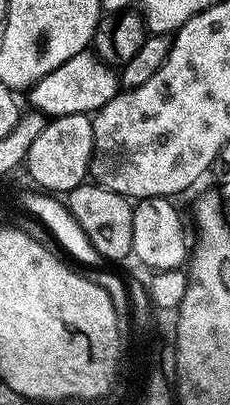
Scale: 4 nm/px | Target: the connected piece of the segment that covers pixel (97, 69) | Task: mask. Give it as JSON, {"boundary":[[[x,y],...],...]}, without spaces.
{"boundary":[[[85,50],[64,61],[60,69],[52,69],[52,73],[40,77],[40,81],[36,81],[33,87],[29,88],[29,106],[42,115],[56,119],[65,115],[90,115],[108,105],[108,101],[112,101],[112,97],[116,97],[119,90],[119,72],[94,53]]]}

